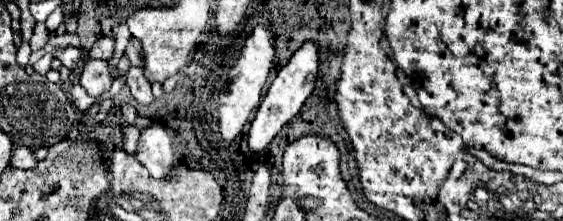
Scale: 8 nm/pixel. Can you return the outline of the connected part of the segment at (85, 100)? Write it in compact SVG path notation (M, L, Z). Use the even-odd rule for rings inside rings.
M72 83L72 89L70 89L70 101L80 109L80 111L88 111L92 105L101 102L103 99L108 98L107 95L101 95L100 97L90 97L82 87L80 83Z

